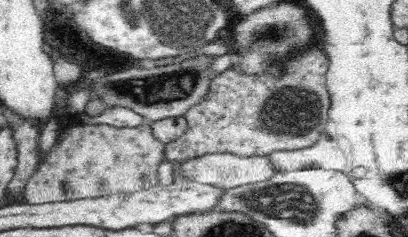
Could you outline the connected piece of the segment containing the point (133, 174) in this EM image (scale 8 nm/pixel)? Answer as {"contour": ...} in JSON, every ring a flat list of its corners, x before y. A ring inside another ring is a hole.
{"contour":[[58,88,55,117,60,132,51,151,39,163,22,192,23,205,41,205,100,196,129,194,157,186,157,168,168,161,166,144,155,136,151,122,137,127,116,127,94,122,89,115,73,111,72,89]]}

